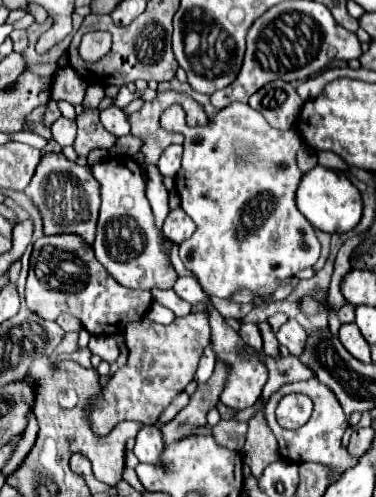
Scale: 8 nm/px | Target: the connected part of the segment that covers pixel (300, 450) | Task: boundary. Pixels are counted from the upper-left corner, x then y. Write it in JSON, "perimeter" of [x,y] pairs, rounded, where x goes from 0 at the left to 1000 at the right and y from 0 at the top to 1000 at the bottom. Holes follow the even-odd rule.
{"perimeter":[[[819,763],[819,767],[793,767],[793,771],[766,771],[755,779],[745,779],[713,807],[707,815],[707,847],[723,863],[723,871],[734,875],[739,883],[739,899],[745,899],[745,915],[777,932],[809,932],[809,928],[835,928],[835,932],[862,932],[867,940],[878,940],[888,952],[883,952],[883,968],[894,968],[920,944],[941,940],[947,936],[947,924],[936,924],[926,915],[920,903],[910,903],[910,875],[926,859],[926,847],[920,847],[920,835],[894,803],[894,795],[883,795],[883,787],[872,787],[872,779],[862,779],[862,771],[851,771],[846,763]],[[766,791],[809,791],[830,803],[835,811],[835,827],[830,827],[830,839],[819,843],[814,855],[803,855],[798,863],[782,863],[782,867],[766,867],[755,859],[739,855],[734,847],[734,819],[745,811],[745,803]]]}

